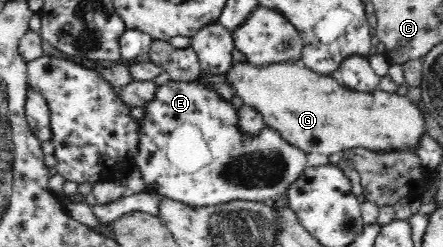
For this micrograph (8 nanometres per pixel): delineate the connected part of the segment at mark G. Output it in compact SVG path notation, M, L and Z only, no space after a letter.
M301 61L257 66L247 62L233 65L226 73L227 84L243 104L254 108L265 124L276 130L289 144L309 154L317 152L331 156L349 148L366 148L373 152L391 150L417 150L421 136L427 133L427 124L421 108L405 96L389 94L383 90L356 92L343 87L332 75L320 75Z

